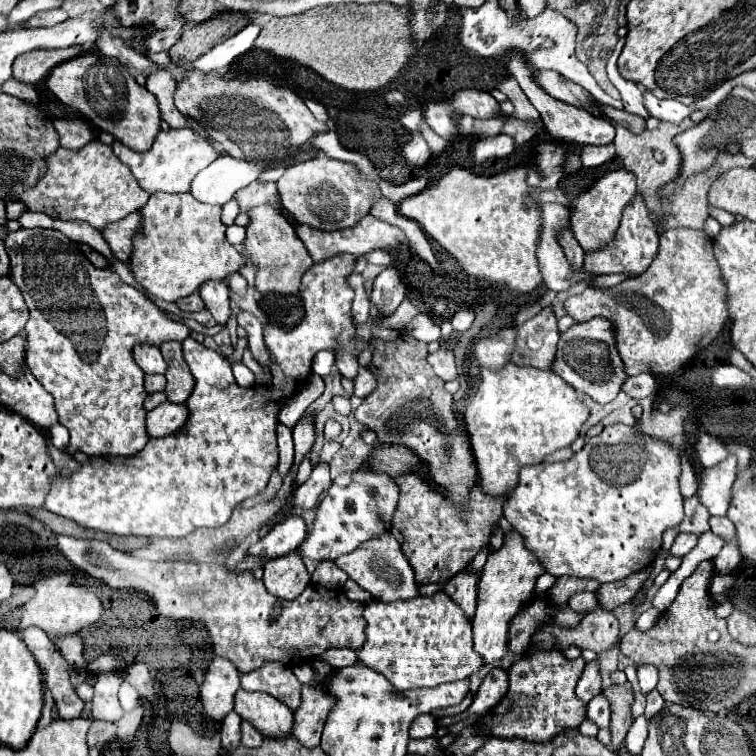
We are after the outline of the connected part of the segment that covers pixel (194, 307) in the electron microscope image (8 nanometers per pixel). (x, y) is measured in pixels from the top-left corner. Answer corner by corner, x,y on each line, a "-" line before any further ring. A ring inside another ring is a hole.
192,293
192,295
188,295
188,297
178,299
176,305
178,305
182,311
190,311
190,313
194,313
194,311
202,311
202,309
204,309
204,301
200,299
198,293

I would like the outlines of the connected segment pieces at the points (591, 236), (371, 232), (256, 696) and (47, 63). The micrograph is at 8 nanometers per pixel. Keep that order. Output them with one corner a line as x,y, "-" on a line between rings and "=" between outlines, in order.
618,169
610,171
604,177
600,177
592,189
580,193
570,207
570,231
574,233
580,247
588,251
604,249
612,239
616,237
616,231
620,227
620,219
624,209
634,201
636,197
636,177
630,171
=
366,215
362,217
354,227
350,229
340,229
340,231
332,231
332,233
326,233
326,231
320,231
320,229
314,229
314,227
308,227
308,225
298,225
296,227
296,233
298,237
302,239
302,243
306,245
310,257
320,263
320,261
326,261
330,257
336,257
336,255
342,255
342,253
352,253
356,257
368,253
368,251
374,251
374,249
386,249
386,247
396,247
398,243
406,243
406,237
404,233
390,225
390,223
384,223
380,219
376,219
374,215
=
238,689
234,711
242,719
250,721
264,737
274,737
280,741
290,737
294,713
286,707
286,703
268,693
248,693
=
68,47
60,51
32,51
32,55
20,55
20,59
14,63
14,79
36,85
46,79
56,65
78,57
80,53
80,47

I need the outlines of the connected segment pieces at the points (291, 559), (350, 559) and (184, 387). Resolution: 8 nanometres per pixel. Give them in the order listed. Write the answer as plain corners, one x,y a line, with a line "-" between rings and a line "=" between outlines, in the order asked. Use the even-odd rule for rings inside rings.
288,553
278,559
270,559
264,565
264,585
270,595
278,599
296,599
310,583
310,573
300,555
=
384,533
378,539
370,539
368,543
360,545
360,549
348,555
340,555
340,559
336,559
336,565
344,569
350,575
350,579
354,579
378,601
408,601
420,595
418,585
414,581
414,571
402,555
398,543
390,539
390,533
=
166,341
160,345
160,351
168,363
166,395
168,395
170,403
184,403
194,391
194,377
184,361
182,343
180,341

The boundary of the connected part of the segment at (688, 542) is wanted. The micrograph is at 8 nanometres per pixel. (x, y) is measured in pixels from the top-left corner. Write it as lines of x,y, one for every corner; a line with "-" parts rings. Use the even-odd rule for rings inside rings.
678,533
676,539
674,539
674,545
670,549
670,555
674,557
684,557
686,553
690,553
696,545
698,537
696,535
690,535
690,533

